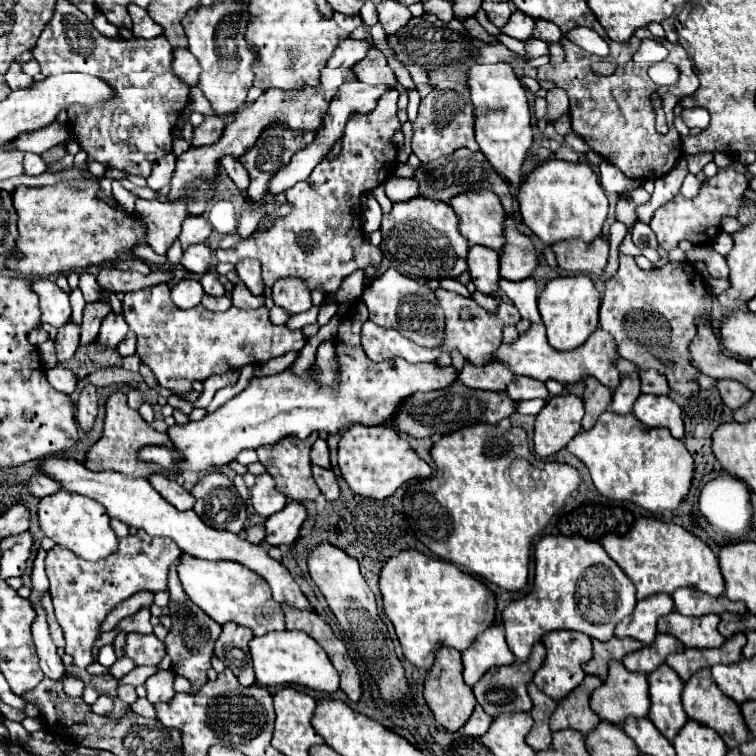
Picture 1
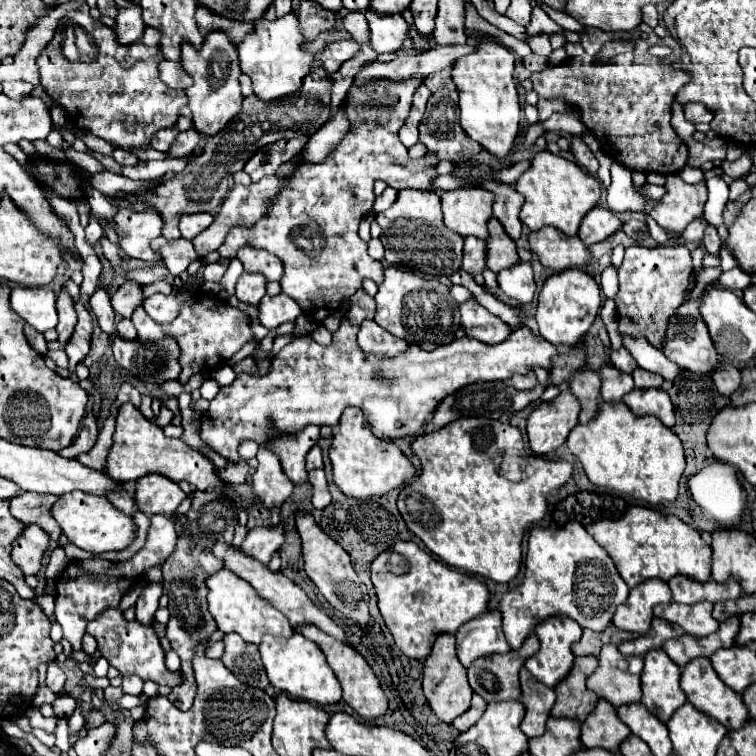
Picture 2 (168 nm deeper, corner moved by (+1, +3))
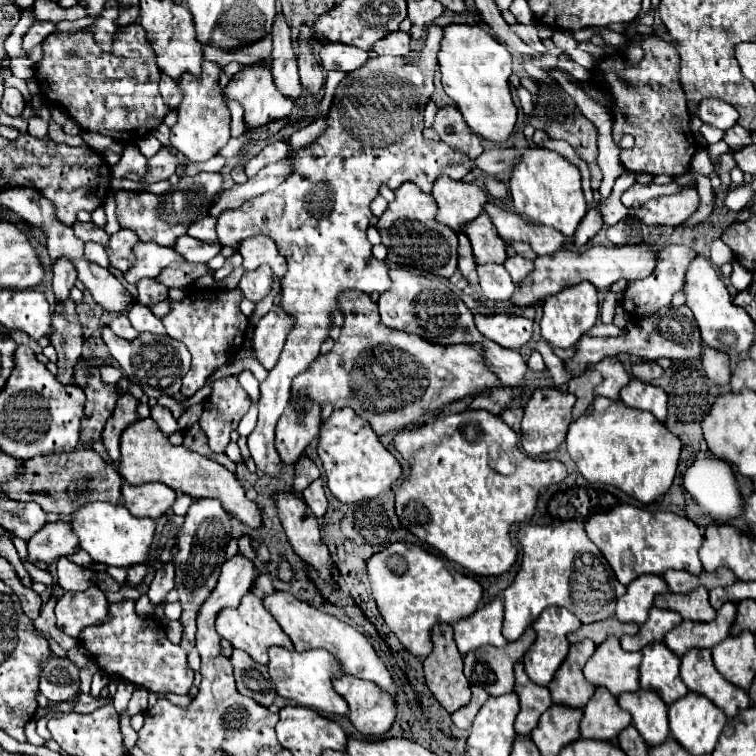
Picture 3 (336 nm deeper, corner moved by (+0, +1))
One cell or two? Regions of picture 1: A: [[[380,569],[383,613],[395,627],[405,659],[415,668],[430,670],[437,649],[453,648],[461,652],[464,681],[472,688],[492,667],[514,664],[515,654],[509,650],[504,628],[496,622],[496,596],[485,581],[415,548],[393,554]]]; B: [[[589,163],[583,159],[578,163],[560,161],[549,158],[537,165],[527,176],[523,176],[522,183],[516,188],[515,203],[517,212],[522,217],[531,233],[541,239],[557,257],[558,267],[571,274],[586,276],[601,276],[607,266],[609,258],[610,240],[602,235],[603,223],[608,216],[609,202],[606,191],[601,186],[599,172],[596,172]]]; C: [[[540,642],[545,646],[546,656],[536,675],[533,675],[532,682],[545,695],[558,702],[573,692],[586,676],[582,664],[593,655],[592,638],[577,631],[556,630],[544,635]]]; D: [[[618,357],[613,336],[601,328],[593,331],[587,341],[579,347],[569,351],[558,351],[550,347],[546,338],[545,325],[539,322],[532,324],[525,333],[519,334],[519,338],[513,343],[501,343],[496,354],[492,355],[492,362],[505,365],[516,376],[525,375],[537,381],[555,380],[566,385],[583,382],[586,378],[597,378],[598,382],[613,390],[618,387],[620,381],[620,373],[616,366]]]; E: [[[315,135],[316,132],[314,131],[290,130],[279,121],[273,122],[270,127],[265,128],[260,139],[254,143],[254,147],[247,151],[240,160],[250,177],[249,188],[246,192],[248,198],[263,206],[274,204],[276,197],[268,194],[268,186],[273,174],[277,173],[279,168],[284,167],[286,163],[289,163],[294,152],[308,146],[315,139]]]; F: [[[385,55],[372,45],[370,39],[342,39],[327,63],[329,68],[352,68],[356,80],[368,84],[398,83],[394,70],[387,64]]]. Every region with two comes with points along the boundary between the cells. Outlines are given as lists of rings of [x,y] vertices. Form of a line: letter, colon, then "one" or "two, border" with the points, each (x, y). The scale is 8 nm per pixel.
A: two, border (496, 622), (482, 631), (461, 652)
B: two, border (602, 235), (590, 242), (578, 237), (569, 241), (558, 241), (550, 246)
C: one
D: one
E: one
F: two, border (371, 43), (364, 57), (351, 67)

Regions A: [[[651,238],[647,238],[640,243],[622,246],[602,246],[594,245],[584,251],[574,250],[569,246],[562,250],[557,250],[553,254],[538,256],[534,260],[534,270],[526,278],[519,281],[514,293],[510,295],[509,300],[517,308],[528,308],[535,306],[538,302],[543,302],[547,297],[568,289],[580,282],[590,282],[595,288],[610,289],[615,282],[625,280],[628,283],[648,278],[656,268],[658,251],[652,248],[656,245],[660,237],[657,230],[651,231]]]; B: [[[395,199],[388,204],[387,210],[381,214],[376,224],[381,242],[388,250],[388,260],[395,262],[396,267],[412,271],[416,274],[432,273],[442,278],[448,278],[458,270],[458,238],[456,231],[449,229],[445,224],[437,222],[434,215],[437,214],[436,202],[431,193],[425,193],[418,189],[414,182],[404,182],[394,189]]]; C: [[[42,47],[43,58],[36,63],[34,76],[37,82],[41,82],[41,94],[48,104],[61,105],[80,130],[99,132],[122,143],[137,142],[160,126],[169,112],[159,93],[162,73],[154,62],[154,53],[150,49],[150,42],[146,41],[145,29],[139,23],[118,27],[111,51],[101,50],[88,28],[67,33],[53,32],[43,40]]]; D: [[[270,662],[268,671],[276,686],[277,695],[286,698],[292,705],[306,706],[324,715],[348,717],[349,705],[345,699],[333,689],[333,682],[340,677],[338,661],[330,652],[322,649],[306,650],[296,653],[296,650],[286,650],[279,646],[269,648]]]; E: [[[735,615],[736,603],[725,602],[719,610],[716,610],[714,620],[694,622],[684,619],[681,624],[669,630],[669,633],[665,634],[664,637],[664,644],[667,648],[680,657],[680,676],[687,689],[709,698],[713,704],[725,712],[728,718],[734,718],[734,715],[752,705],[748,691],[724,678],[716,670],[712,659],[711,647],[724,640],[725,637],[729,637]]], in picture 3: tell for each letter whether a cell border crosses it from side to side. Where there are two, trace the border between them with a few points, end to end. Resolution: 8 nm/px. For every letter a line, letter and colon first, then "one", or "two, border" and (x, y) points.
A: one
B: one
C: one
D: one
E: two, border (710, 649), (708, 647), (694, 646), (679, 656)

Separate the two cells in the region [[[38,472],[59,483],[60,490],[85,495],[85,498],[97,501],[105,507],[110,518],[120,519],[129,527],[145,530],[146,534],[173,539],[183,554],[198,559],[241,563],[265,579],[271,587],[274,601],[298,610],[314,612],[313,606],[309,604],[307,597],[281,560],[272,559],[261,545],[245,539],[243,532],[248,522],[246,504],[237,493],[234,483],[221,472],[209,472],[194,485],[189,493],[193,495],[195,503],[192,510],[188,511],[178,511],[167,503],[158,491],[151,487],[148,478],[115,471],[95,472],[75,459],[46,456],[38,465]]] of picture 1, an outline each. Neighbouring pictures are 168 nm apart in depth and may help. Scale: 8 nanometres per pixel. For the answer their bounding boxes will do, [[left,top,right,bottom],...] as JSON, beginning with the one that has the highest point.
[[38,456,314,612],[189,472,248,534]]

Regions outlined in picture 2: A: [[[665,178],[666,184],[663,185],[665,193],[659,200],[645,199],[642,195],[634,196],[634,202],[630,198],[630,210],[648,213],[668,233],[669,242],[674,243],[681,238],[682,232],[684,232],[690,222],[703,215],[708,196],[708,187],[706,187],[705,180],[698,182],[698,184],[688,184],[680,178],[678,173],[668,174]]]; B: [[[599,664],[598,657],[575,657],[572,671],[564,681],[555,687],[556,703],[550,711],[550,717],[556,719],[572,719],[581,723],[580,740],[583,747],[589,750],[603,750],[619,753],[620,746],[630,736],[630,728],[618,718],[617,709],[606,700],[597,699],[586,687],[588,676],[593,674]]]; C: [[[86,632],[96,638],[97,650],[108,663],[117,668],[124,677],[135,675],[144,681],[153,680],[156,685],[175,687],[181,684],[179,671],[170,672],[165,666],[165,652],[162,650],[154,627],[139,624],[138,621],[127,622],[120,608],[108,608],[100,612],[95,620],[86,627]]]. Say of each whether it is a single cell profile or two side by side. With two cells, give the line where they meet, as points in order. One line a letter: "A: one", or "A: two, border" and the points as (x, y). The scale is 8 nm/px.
A: one
B: two, border (598, 699), (592, 711), (581, 723)
C: one

